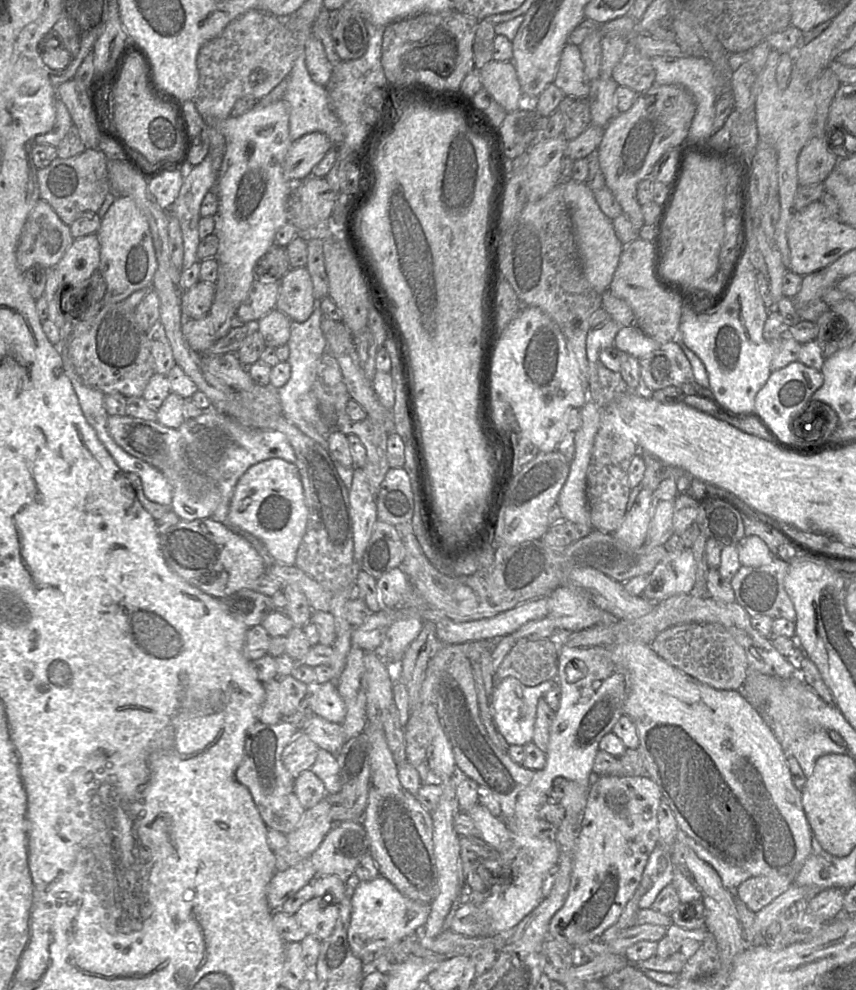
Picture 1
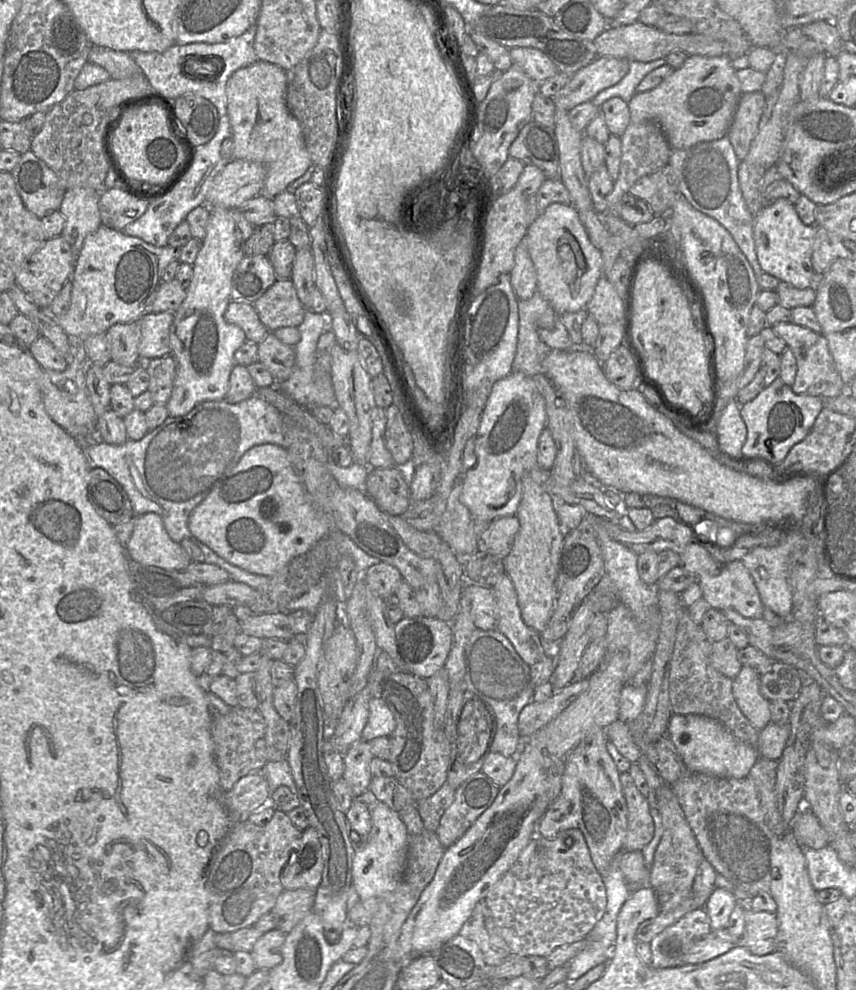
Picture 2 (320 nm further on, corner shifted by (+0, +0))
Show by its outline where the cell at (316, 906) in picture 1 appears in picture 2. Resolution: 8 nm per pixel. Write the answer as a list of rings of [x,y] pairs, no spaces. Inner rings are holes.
[[[272,929],[255,942],[250,953],[257,970],[271,969],[282,962],[281,950],[286,934],[280,929]]]

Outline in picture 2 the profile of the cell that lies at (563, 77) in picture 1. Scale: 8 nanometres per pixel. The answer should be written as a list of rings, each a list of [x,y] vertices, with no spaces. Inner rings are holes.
[[[515,47],[515,48],[510,48],[509,53],[512,63],[520,67],[522,71],[537,84],[537,92],[538,92],[538,85],[540,83],[559,73],[558,68],[550,60],[550,58],[545,53],[536,48]]]

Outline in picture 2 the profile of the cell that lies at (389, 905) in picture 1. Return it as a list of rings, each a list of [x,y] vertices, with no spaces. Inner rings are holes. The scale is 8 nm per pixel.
[[[370,802],[372,827],[367,842],[358,846],[352,862],[352,885],[360,899],[377,898],[396,888],[407,862],[409,833],[398,812],[382,802]]]

